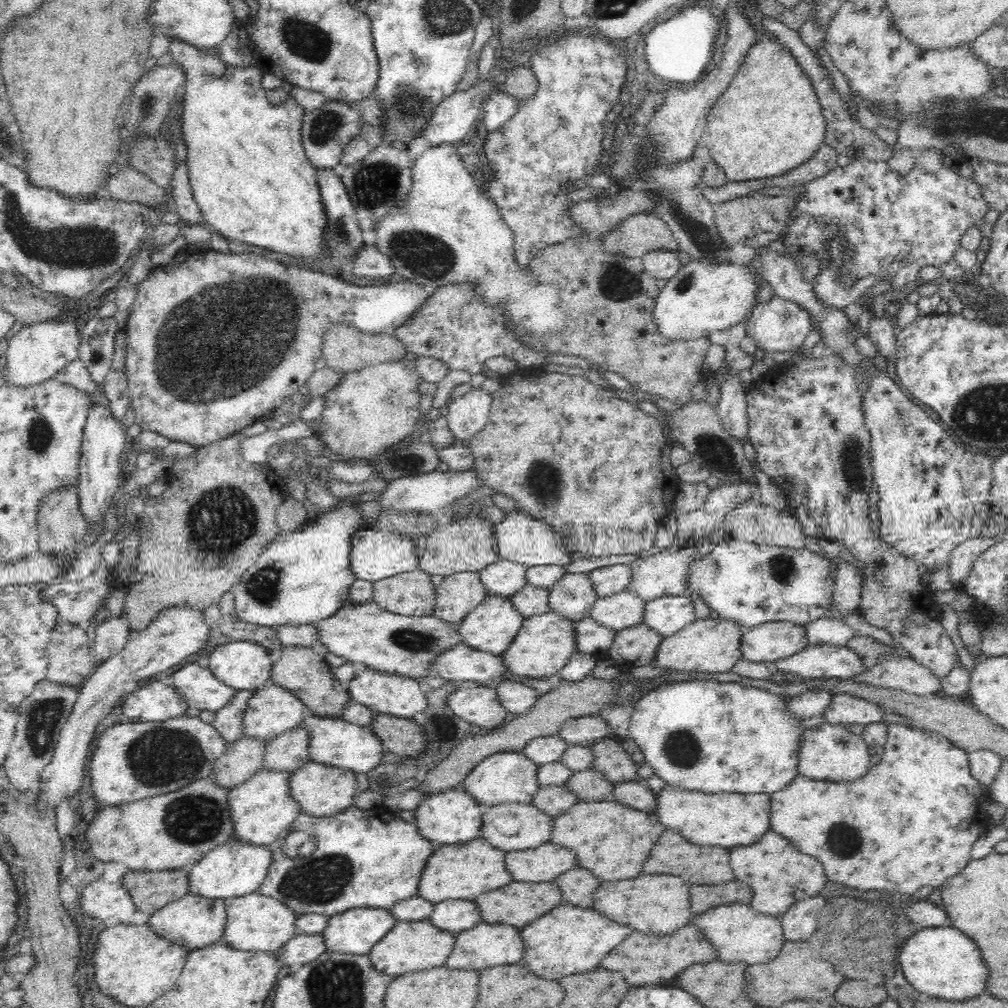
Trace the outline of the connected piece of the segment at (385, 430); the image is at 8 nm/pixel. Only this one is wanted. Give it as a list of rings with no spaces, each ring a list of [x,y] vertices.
[[[407,359],[347,373],[325,394],[327,407],[318,418],[319,439],[346,456],[368,456],[402,442],[415,430],[416,422],[425,417],[419,408],[418,380],[415,361]]]

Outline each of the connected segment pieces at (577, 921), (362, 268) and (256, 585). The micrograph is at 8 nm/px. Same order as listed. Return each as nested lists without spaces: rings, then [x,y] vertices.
[[[566,902],[521,929],[526,942],[528,968],[548,980],[560,980],[564,976],[580,975],[600,968],[604,956],[634,931],[635,928],[630,928],[629,924],[618,924],[604,918],[596,910]]]
[[[372,242],[358,253],[352,274],[386,281],[388,281],[388,278],[396,278],[394,265],[388,257],[378,252]]]
[[[360,496],[339,498],[339,502],[332,509],[320,512],[303,529],[283,532],[277,540],[268,544],[256,564],[252,565],[252,568],[241,576],[240,582],[232,588],[236,608],[234,614],[240,620],[258,626],[298,626],[326,620],[350,605],[350,591],[357,579],[351,569],[352,536],[370,527],[363,515],[364,503]]]

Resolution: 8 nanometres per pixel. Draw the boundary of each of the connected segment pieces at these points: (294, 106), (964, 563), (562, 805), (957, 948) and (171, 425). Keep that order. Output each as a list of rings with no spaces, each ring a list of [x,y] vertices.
[[[172,41],[170,51],[173,56],[173,63],[178,64],[184,73],[184,95],[182,97],[182,135],[179,137],[186,143],[186,169],[188,169],[188,180],[194,195],[196,204],[202,211],[202,219],[206,220],[210,226],[218,230],[218,234],[227,239],[242,240],[249,246],[262,246],[262,248],[274,248],[276,252],[286,252],[292,256],[300,256],[300,260],[314,258],[320,255],[322,250],[322,230],[325,228],[324,207],[320,203],[320,191],[316,180],[316,170],[308,160],[302,141],[302,130],[306,109],[295,98],[295,86],[291,83],[282,81],[281,88],[287,93],[287,98],[280,105],[272,104],[266,96],[265,89],[262,87],[262,70],[251,65],[250,67],[238,67],[228,65],[222,61],[217,50],[200,49],[192,44]]]
[[[995,533],[989,536],[976,536],[964,540],[954,548],[950,554],[949,574],[955,587],[968,574],[968,570],[972,568],[972,562],[997,541],[995,537]]]
[[[550,784],[540,787],[533,796],[533,803],[554,817],[564,814],[575,804],[582,802],[581,798],[568,786],[564,784]]]
[[[954,926],[921,928],[909,932],[899,963],[908,982],[925,997],[962,1002],[988,994],[992,969],[986,963],[980,946]]]
[[[186,245],[171,261],[156,266],[143,282],[137,284],[137,297],[130,307],[131,315],[124,330],[127,334],[125,369],[131,392],[130,406],[135,411],[135,422],[141,427],[141,430],[158,432],[172,441],[188,442],[194,447],[206,446],[216,440],[222,440],[222,438],[242,430],[244,426],[258,421],[262,416],[271,415],[273,409],[284,404],[298,391],[298,388],[305,385],[315,371],[316,362],[323,358],[324,335],[333,324],[344,323],[368,334],[394,332],[395,328],[398,328],[408,316],[412,316],[412,312],[416,308],[420,308],[420,304],[429,296],[428,293],[422,291],[422,288],[409,281],[390,282],[385,286],[356,286],[346,284],[342,280],[334,280],[334,278],[338,277],[318,271],[304,270],[300,266],[288,266],[288,264],[282,264],[276,260],[262,258],[252,252],[223,254],[212,249],[211,246]]]

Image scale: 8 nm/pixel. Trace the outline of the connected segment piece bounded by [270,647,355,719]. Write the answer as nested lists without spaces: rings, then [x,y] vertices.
[[[286,647],[280,652],[281,659],[273,664],[270,681],[289,688],[297,694],[308,708],[310,715],[319,717],[342,718],[347,706],[355,702],[348,686],[342,684],[324,658],[314,654],[308,647]]]

